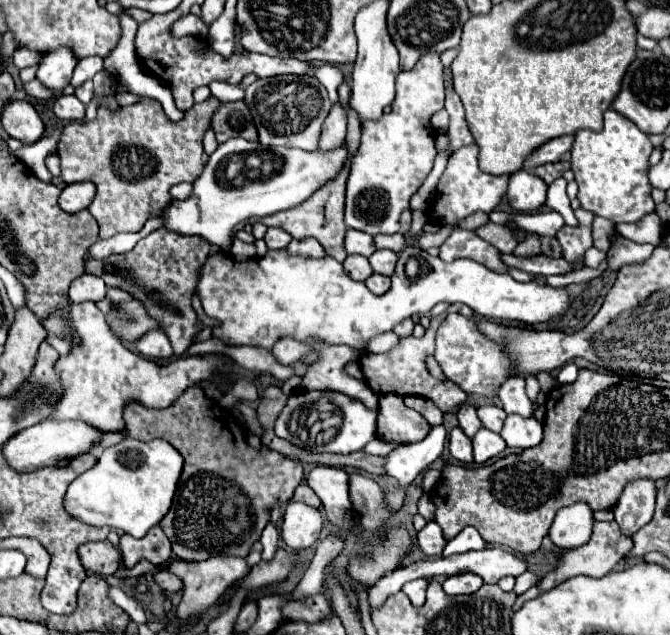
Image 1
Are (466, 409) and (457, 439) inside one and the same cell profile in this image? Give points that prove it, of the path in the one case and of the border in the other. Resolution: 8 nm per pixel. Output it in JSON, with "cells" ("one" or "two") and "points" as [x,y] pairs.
{"cells":"two","points":[[459,426],[461,427],[461,430],[463,430],[463,432],[465,432],[465,434],[472,439]]}

